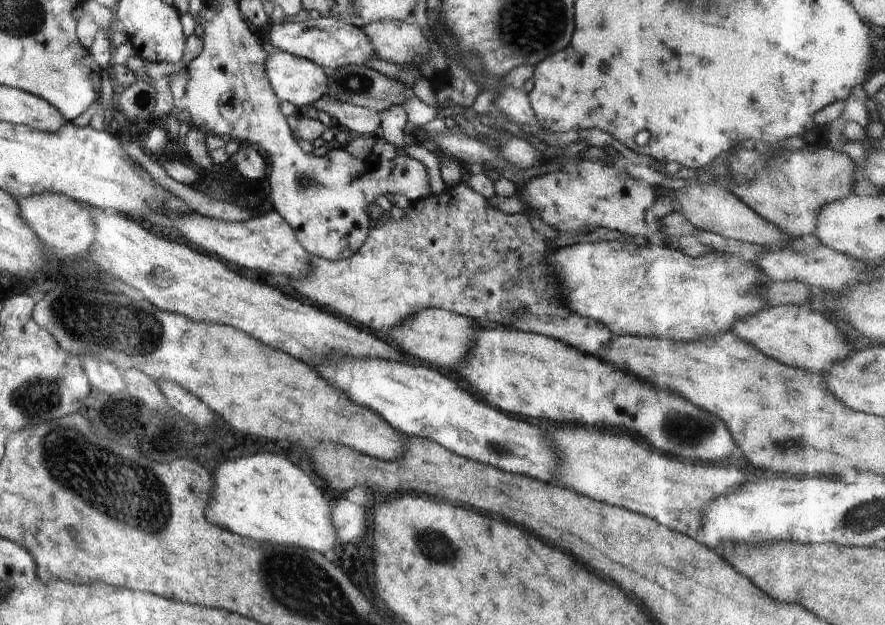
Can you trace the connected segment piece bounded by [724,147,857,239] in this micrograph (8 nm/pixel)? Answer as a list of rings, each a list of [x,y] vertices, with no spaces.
[[[831,147],[817,151],[784,150],[773,157],[764,170],[763,178],[751,183],[738,183],[735,177],[724,186],[755,214],[775,224],[785,235],[796,239],[814,234],[821,208],[828,203],[846,198],[853,192],[856,164],[846,153]]]

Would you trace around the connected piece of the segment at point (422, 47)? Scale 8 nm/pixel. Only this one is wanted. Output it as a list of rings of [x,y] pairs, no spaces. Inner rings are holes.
[[[383,20],[363,26],[376,55],[399,66],[417,67],[428,59],[431,42],[418,23]]]

